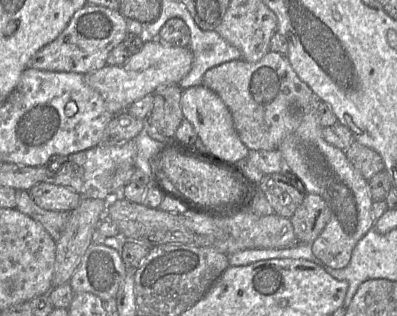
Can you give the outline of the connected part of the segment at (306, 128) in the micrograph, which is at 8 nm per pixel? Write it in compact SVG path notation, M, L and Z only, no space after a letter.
M313 109L276 150L282 157L280 173L295 178L307 193L319 195L330 210L328 224L311 244L312 253L324 266L343 269L349 264L357 243L375 225L371 216L373 200L368 181L349 162L344 151L324 140L322 128L317 110Z

